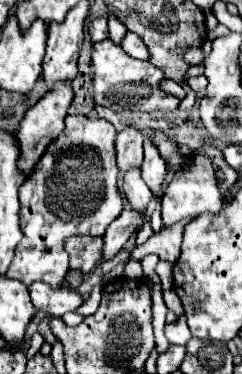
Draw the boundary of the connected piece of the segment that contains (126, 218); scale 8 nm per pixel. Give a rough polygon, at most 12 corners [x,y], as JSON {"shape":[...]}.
{"shape":[[131,205],[109,225],[103,259],[125,249],[127,239],[145,223]]}

